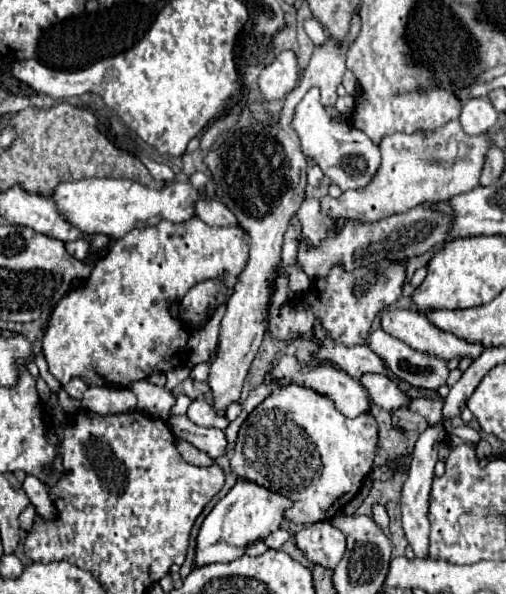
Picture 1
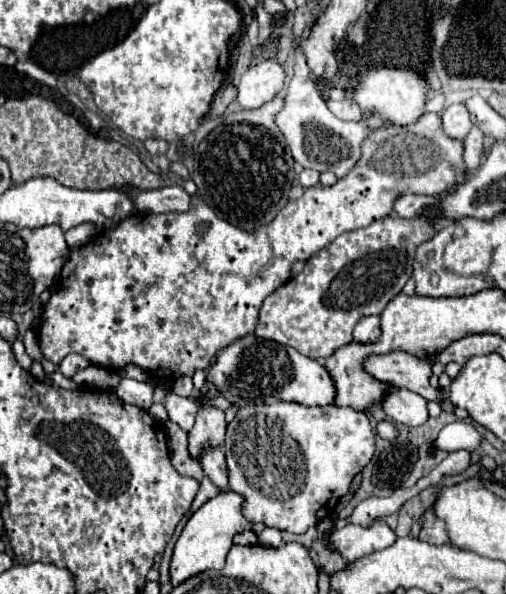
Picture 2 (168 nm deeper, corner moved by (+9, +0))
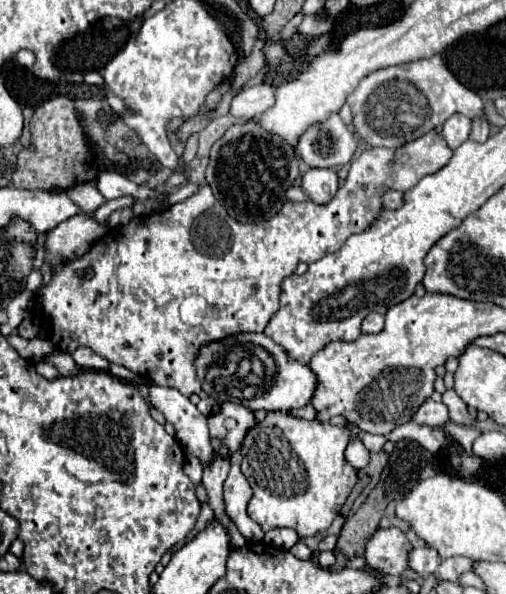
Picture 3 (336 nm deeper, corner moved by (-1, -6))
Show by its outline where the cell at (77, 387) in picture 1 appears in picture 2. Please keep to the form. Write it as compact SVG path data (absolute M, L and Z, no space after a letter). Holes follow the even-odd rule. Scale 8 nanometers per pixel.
M72 352L72 354L68 354L68 356L60 362L58 370L60 370L66 378L72 378L72 376L74 376L74 372L84 370L84 368L86 368L86 366L90 366L90 364L92 364L92 362L90 362L88 358L84 358L84 356L80 356L80 354Z

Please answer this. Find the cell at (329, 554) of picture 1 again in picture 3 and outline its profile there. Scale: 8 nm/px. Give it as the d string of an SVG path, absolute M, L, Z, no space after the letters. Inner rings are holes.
M396 526L378 528L366 542L364 558L370 568L376 568L390 576L408 574L408 550L410 542Z

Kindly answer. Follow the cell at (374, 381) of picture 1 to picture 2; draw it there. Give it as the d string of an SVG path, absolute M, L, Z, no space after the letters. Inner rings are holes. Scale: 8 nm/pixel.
M406 388L390 390L390 394L386 396L386 402L382 402L382 408L394 422L400 422L406 426L420 426L430 418L426 400L420 394L410 392Z

